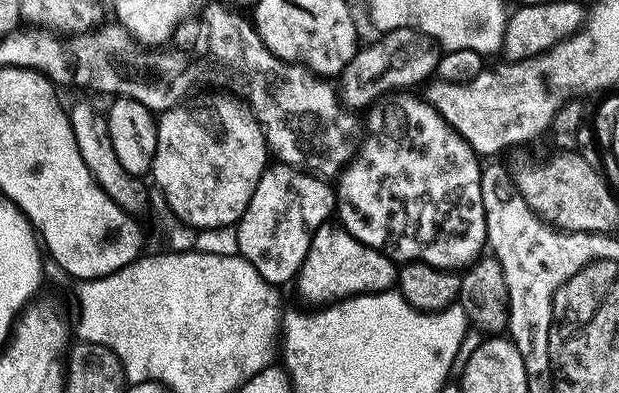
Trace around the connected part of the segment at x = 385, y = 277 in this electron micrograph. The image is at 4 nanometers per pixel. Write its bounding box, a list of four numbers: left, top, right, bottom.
[296,222,398,306]

